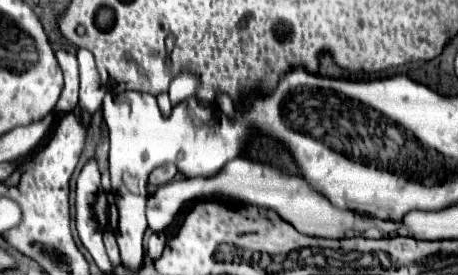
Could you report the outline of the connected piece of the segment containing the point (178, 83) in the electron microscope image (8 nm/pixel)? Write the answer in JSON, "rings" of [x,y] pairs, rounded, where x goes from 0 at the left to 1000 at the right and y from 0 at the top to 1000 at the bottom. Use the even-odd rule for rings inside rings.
{"rings":[[[395,265],[395,273],[386,273],[378,295],[373,295],[373,316],[369,316],[369,360],[373,360],[373,375],[378,375],[378,389],[382,389],[382,375],[395,375],[395,367],[404,367],[413,345],[421,345],[426,331],[430,331],[430,309],[434,295],[421,280],[421,273],[413,273],[413,265]]]}

